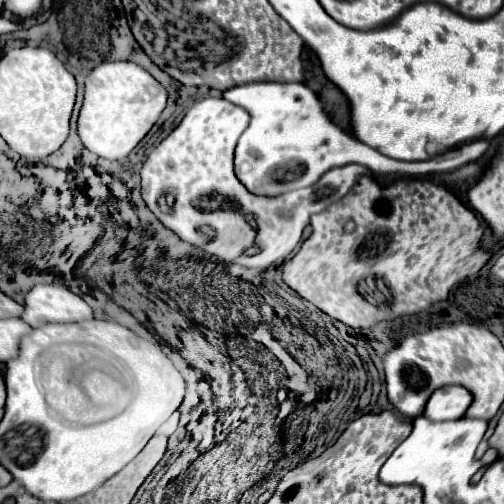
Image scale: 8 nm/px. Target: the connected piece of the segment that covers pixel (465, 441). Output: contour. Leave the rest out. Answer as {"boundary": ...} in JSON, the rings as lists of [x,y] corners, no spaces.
{"boundary":[[[417,418],[413,422],[413,432],[403,440],[397,450],[383,464],[379,478],[385,484],[417,484],[425,476],[437,476],[447,468],[471,468],[479,458],[475,458],[477,446],[487,432],[485,420],[459,418],[449,422],[431,422],[427,418]]]}

